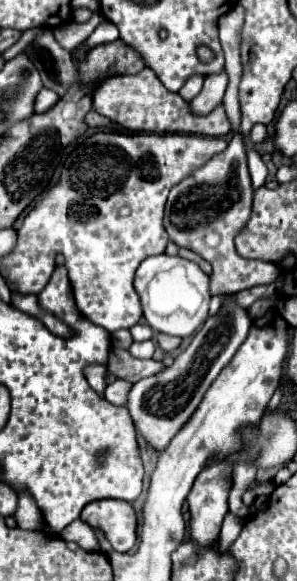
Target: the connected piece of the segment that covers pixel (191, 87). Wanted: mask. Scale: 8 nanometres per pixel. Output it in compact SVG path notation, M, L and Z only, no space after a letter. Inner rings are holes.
M192 76L192 78L188 78L188 82L180 88L178 94L180 94L186 102L190 102L196 94L200 94L202 84L204 84L204 76Z

